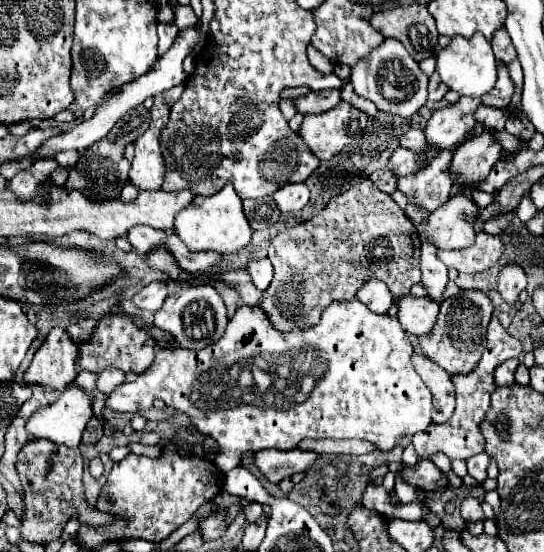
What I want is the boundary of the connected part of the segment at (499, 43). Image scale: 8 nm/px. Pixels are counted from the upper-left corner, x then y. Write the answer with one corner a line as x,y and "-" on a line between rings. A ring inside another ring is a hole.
505,28
495,32
491,44
493,44
493,52
495,52
497,60
501,60
501,62
513,62
517,58
515,46
513,46
513,42
511,42
511,38
509,38

